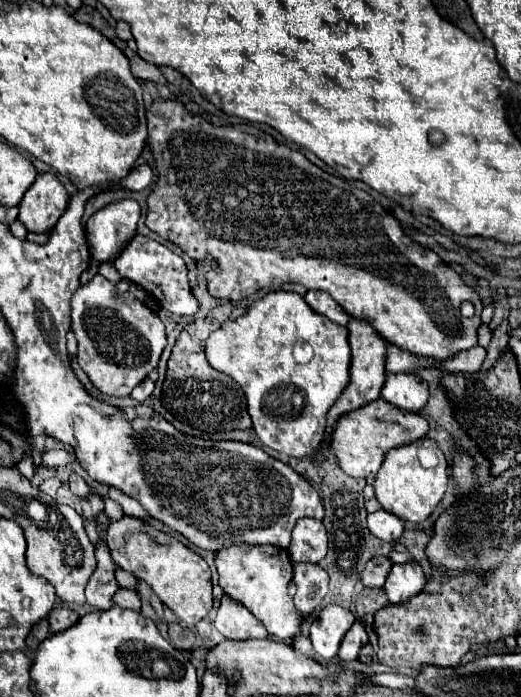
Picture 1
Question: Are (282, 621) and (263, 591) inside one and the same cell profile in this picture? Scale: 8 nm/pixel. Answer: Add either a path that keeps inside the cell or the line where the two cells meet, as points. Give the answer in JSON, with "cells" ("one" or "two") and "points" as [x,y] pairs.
{"cells":"one","points":[[269,599]]}

